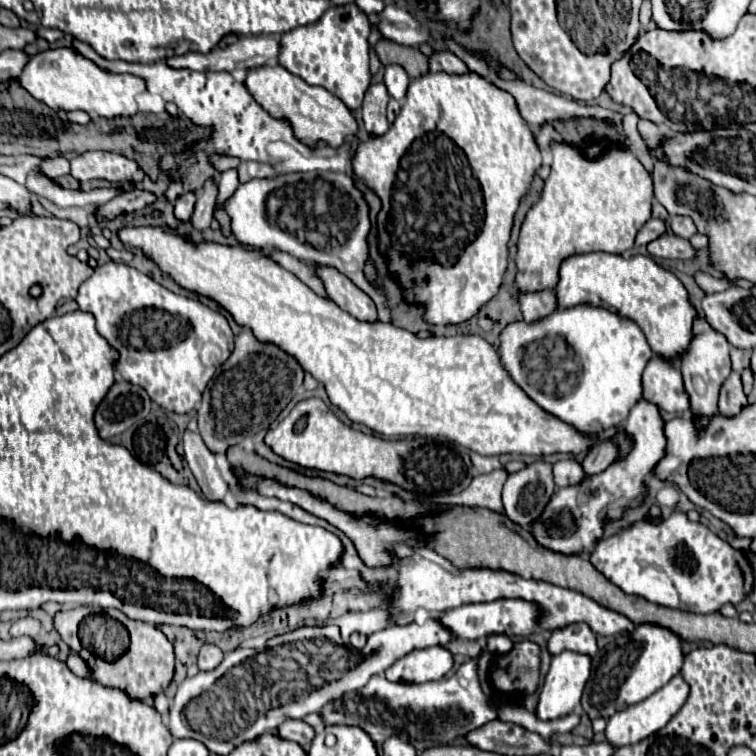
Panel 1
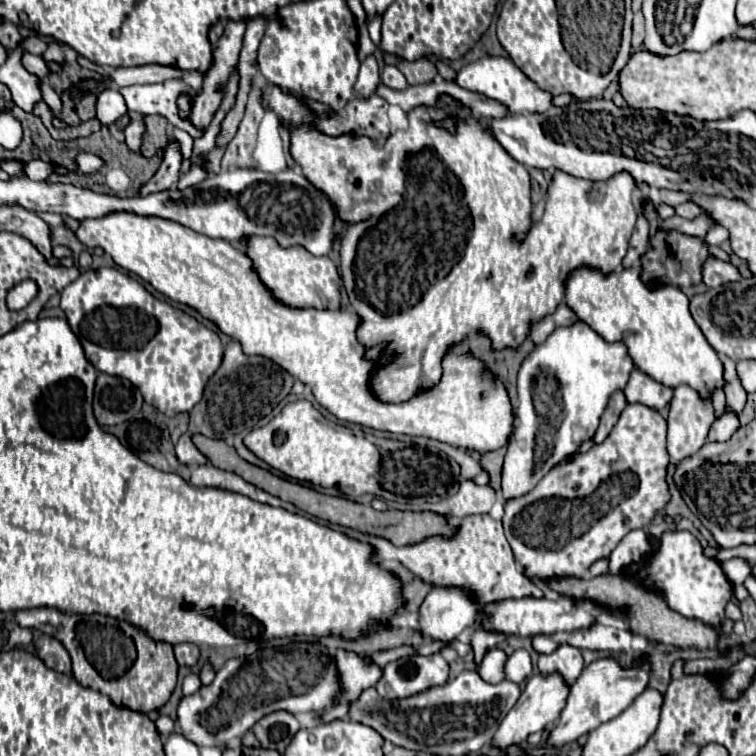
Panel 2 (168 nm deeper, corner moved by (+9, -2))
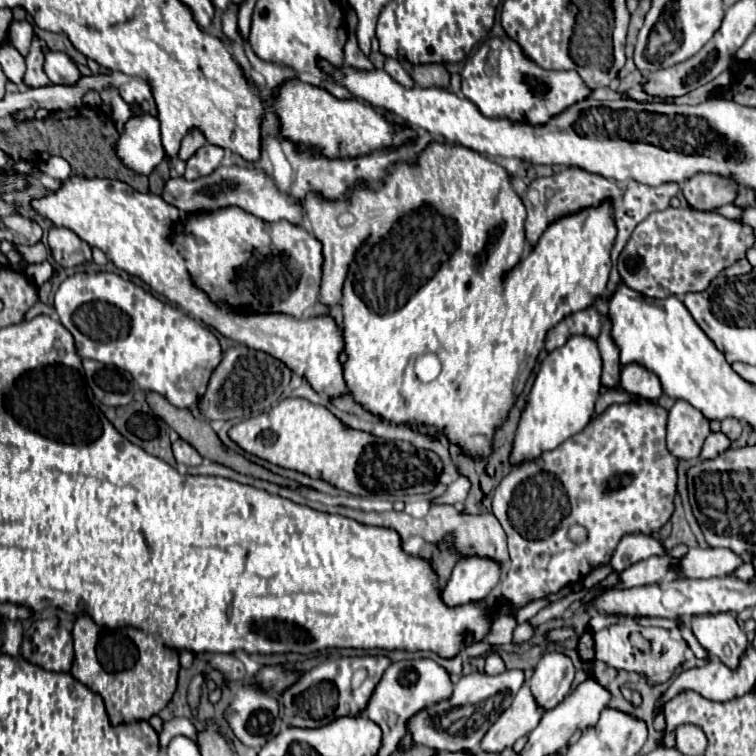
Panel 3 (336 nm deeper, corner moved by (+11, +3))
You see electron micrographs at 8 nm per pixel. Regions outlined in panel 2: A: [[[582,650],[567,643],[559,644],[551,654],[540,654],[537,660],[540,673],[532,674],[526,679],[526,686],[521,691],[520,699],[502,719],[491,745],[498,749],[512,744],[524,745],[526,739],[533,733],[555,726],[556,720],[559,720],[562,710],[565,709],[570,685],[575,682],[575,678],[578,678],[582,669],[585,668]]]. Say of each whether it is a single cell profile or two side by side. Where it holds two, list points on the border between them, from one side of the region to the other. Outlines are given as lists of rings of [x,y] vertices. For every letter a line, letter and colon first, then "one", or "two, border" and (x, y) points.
A: two, border (540, 673), (546, 674), (556, 670), (569, 685)

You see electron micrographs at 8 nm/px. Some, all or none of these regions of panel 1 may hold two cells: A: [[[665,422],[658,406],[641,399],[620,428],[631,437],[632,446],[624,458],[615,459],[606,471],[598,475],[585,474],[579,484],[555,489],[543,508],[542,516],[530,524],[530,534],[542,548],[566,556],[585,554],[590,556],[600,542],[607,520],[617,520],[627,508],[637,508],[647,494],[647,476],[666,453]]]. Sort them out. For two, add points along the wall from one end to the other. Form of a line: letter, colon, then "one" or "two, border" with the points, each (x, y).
A: one

